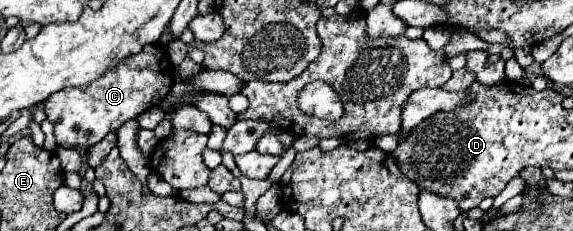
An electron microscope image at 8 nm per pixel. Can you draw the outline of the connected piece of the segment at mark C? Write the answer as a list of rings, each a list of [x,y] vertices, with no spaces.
[[[148,44],[140,54],[120,60],[116,68],[106,72],[96,82],[50,94],[44,112],[54,124],[58,146],[84,152],[98,144],[108,132],[118,130],[126,120],[158,106],[158,102],[170,94],[172,84],[172,64],[166,56],[166,48],[162,44]]]

